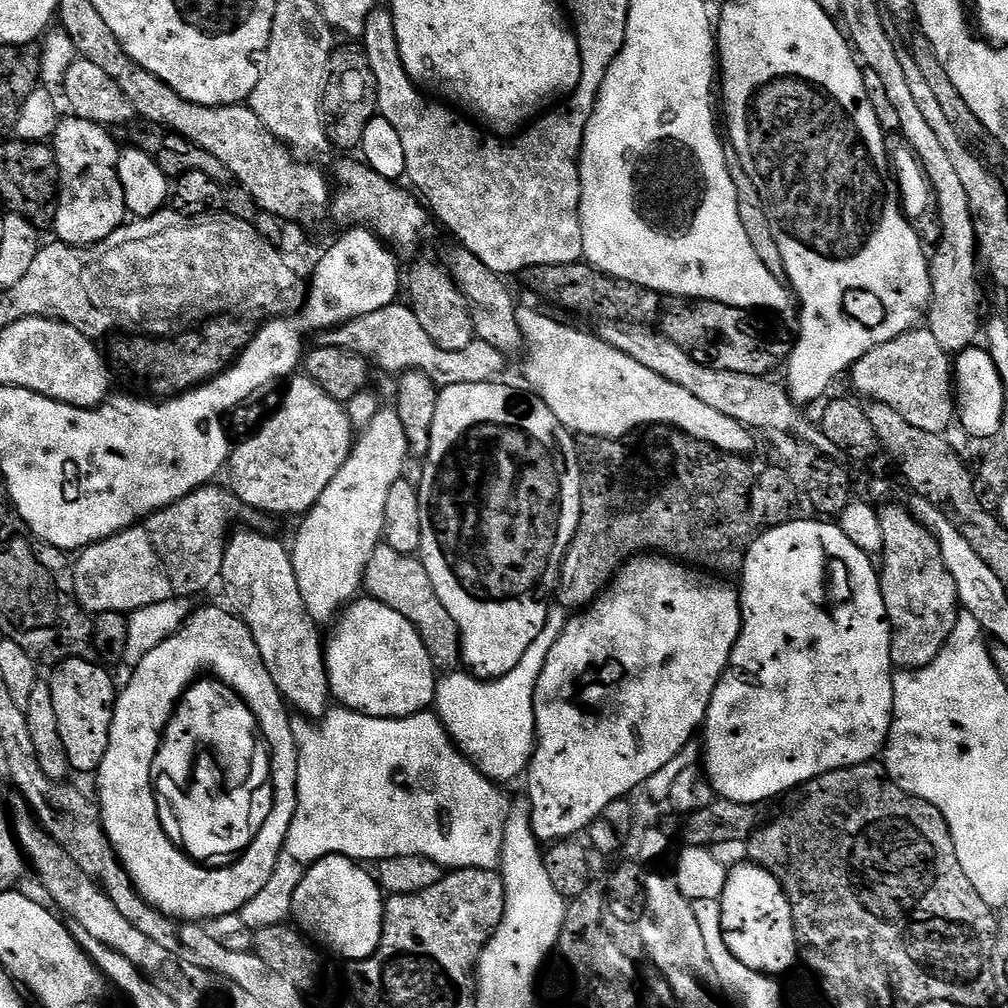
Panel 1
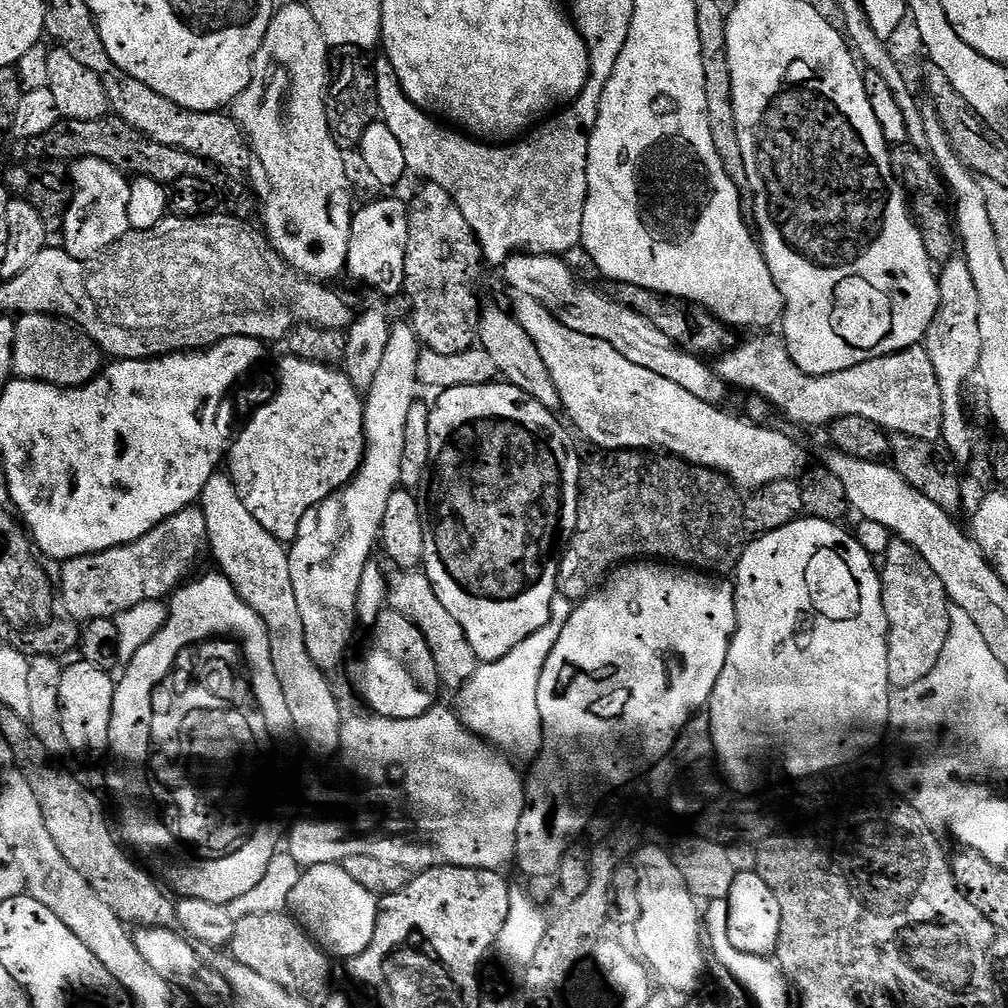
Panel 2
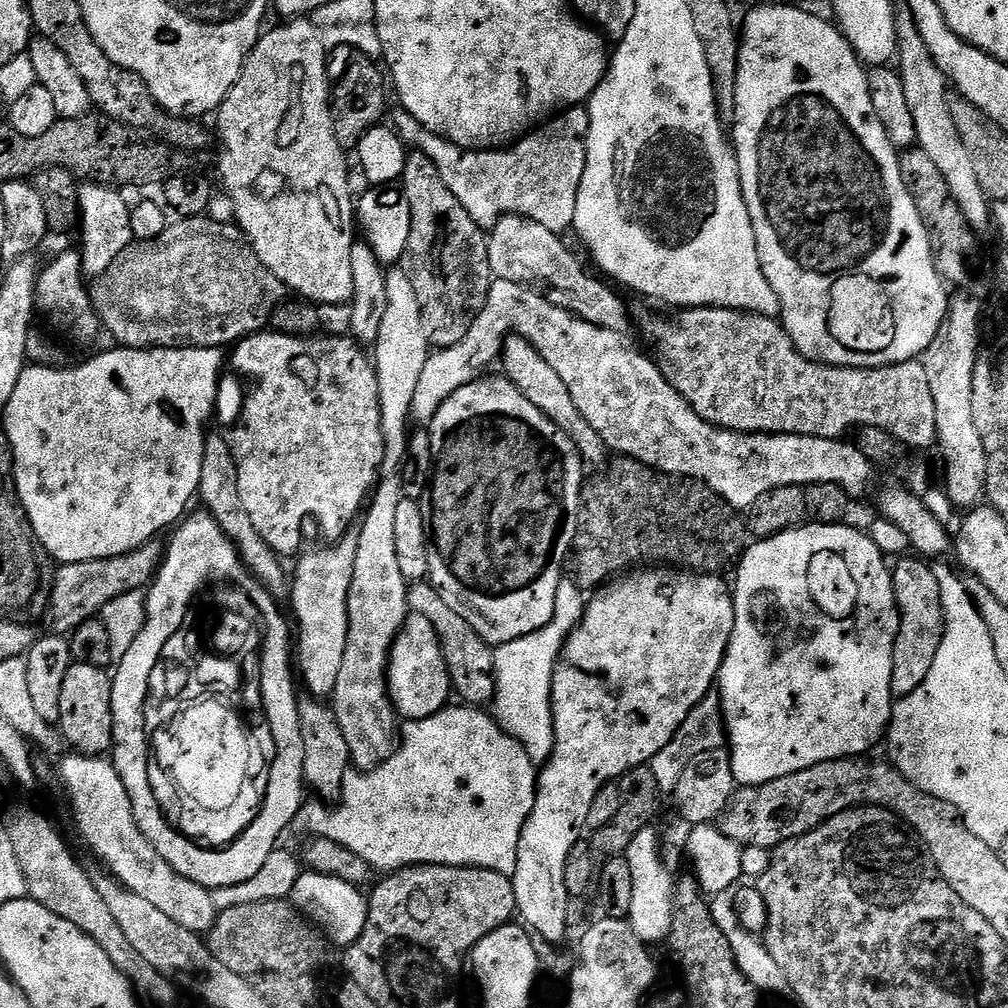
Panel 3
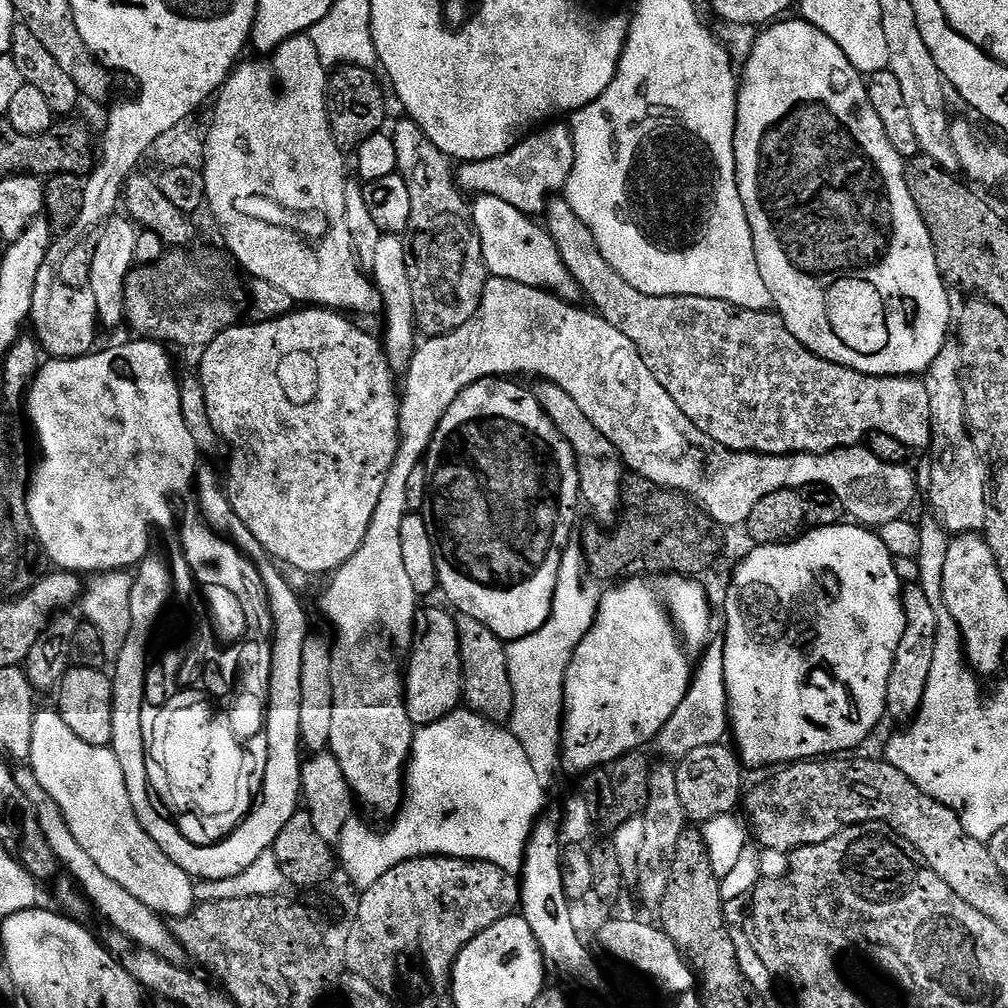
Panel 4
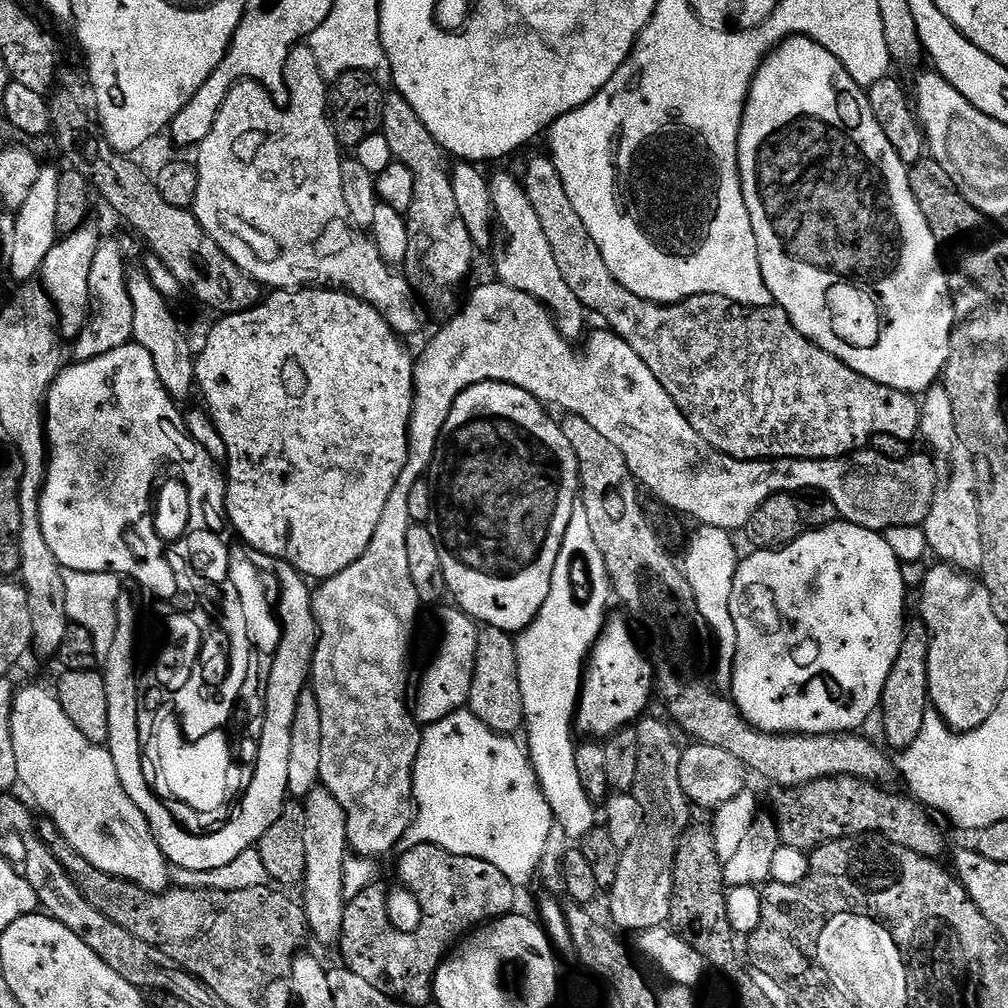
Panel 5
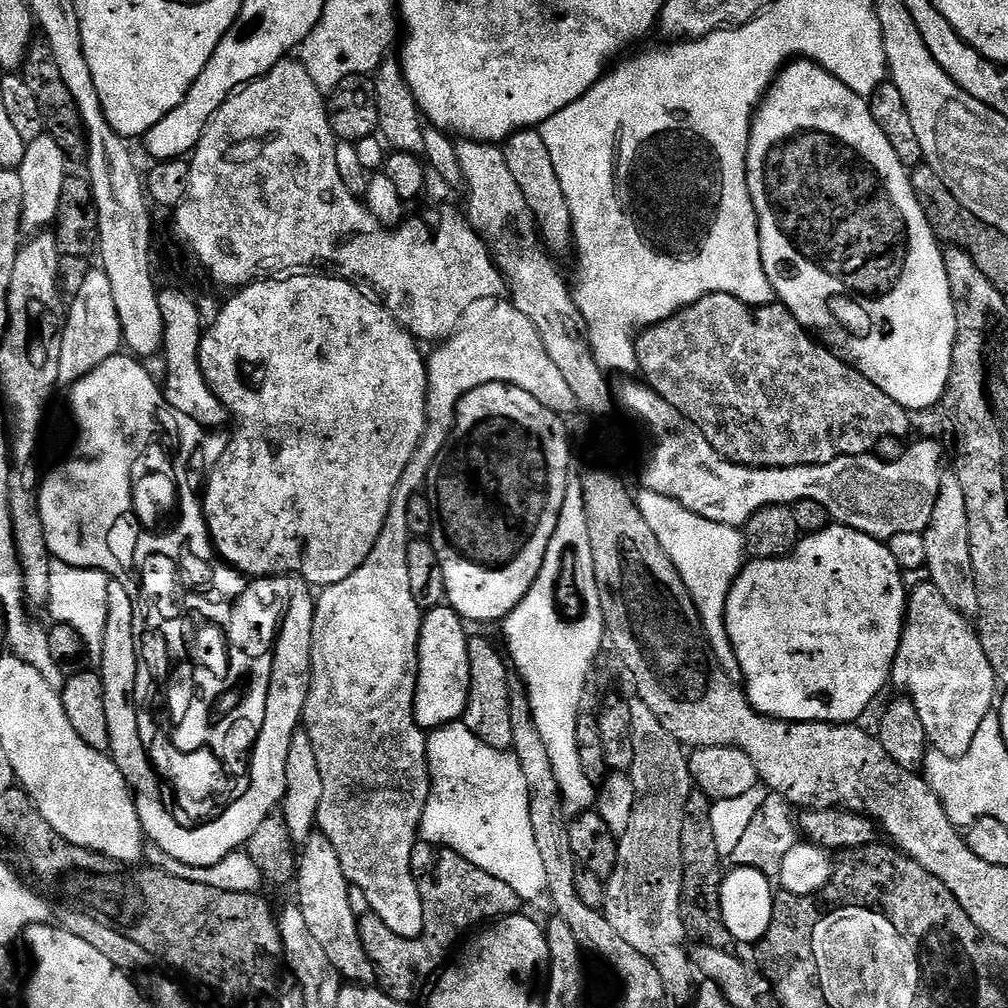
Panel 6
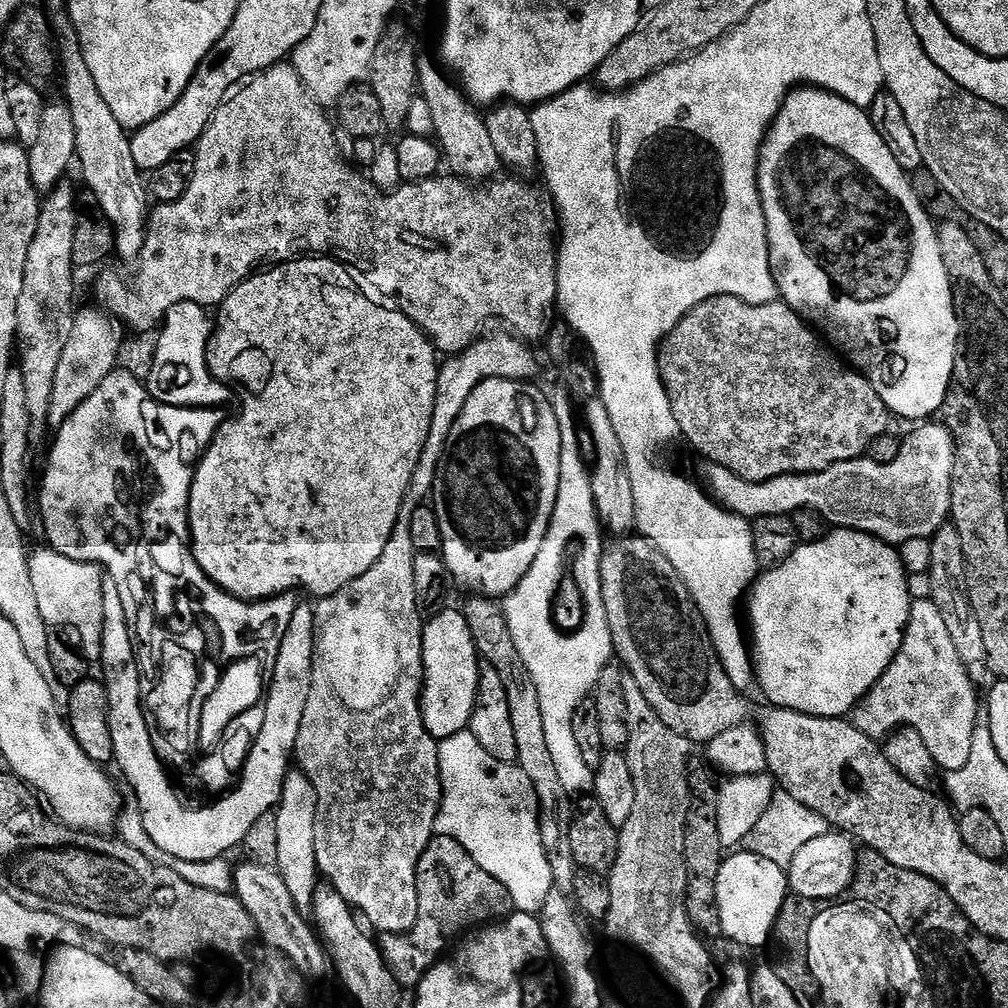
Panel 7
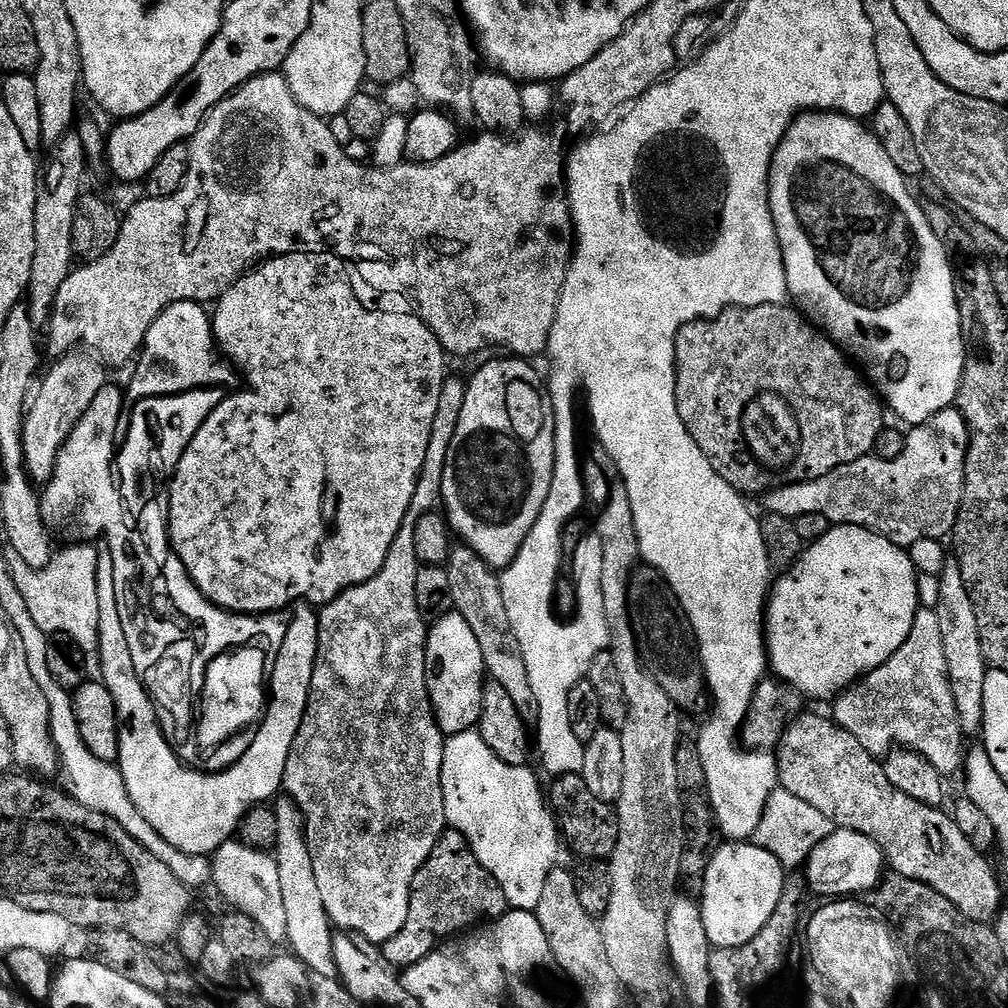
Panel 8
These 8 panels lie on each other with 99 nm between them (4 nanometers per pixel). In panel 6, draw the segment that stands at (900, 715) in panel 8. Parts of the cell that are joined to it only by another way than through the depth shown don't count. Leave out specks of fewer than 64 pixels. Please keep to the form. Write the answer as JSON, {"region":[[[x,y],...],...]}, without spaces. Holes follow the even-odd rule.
{"region":[[[929,582],[911,589],[908,598],[908,610],[904,621],[904,633],[900,639],[900,649],[896,655],[896,661],[892,663],[892,679],[891,687],[904,688],[903,695],[914,702],[914,710],[918,710],[918,718],[922,718],[922,726],[926,726],[926,734],[928,735],[929,745],[935,751],[946,754],[947,756],[961,756],[970,750],[970,746],[974,742],[974,734],[978,734],[978,726],[982,726],[984,719],[993,711],[994,705],[997,703],[996,688],[998,689],[998,681],[994,670],[990,666],[990,658],[984,653],[984,647],[980,641],[977,629],[970,625],[969,617],[964,616],[958,610],[954,610],[954,606],[950,606],[950,602],[946,602],[946,598]]]}

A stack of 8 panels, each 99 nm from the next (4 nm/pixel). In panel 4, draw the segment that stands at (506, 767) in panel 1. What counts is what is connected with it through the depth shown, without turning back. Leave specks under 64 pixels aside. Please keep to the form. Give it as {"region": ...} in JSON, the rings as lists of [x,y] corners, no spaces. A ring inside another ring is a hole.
{"region":[[[569,546],[564,551],[562,566],[558,570],[558,586],[552,603],[550,618],[534,634],[521,640],[513,640],[507,645],[510,682],[514,686],[514,710],[510,721],[510,731],[522,742],[534,774],[546,786],[556,776],[556,768],[561,767],[560,745],[564,722],[564,683],[566,670],[572,661],[574,650],[582,642],[585,634],[596,621],[596,611],[602,595],[601,581],[592,575],[584,549]]]}

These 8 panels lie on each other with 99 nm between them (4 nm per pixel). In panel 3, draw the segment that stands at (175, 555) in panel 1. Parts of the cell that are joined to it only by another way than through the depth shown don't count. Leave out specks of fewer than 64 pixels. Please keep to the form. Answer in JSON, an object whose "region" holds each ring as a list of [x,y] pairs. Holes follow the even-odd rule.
{"region":[[[153,538],[133,552],[127,552],[105,560],[60,564],[57,567],[56,581],[52,584],[52,609],[48,616],[52,619],[51,631],[56,634],[70,634],[82,622],[93,619],[110,602],[122,598],[122,594],[139,588],[147,589],[156,579],[166,551],[163,543]]]}

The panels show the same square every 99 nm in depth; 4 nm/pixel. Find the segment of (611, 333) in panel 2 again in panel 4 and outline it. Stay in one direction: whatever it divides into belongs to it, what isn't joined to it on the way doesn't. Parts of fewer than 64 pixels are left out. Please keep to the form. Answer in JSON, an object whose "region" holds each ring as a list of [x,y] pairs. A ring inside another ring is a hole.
{"region":[[[478,194],[470,207],[472,223],[482,242],[483,260],[491,277],[543,288],[568,303],[576,304],[583,299],[581,287],[566,269],[552,236],[543,225],[538,226],[527,213],[493,195]]]}

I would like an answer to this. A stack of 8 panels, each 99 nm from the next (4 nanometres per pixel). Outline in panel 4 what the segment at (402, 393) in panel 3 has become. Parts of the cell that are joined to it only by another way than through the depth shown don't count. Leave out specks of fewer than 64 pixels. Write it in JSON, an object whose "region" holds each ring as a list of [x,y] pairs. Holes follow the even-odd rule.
{"region":[[[384,234],[381,241],[376,247],[375,263],[370,271],[373,283],[382,294],[384,299],[384,311],[382,313],[382,321],[388,329],[382,335],[382,343],[384,345],[384,353],[388,355],[388,364],[392,367],[392,371],[397,374],[404,374],[408,371],[408,367],[412,362],[412,355],[415,354],[418,347],[418,329],[416,326],[416,311],[414,310],[414,290],[410,290],[410,270],[408,269],[408,250],[405,241],[396,234]]]}

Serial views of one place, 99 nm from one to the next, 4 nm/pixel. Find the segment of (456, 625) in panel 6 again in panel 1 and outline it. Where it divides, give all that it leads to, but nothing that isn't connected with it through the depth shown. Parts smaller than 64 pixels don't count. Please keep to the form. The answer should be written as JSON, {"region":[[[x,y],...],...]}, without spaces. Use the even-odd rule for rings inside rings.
{"region":[[[357,598],[341,611],[332,630],[332,637],[326,640],[324,665],[328,671],[330,696],[337,705],[363,712],[365,716],[391,720],[402,720],[433,707],[438,669],[432,665],[416,627],[402,618],[398,610],[390,610],[390,606],[371,598]]]}

